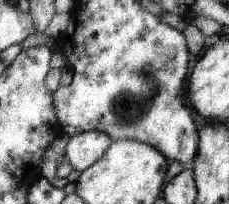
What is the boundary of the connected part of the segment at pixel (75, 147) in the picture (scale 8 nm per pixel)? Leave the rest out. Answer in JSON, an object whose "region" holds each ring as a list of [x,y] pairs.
{"region":[[[90,130],[71,138],[66,148],[66,159],[74,171],[80,173],[88,170],[106,154],[106,150],[112,146],[114,138],[100,130]]]}

